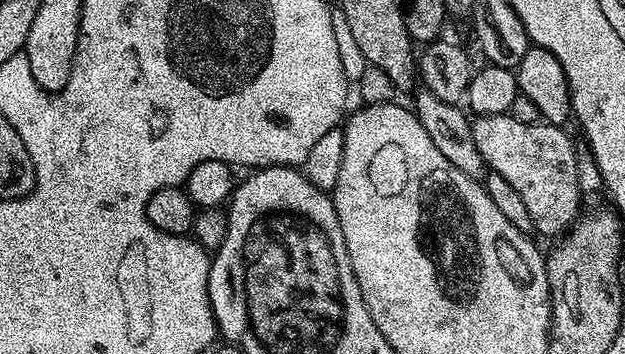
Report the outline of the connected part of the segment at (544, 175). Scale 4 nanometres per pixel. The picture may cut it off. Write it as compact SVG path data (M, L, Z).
M510 113L476 117L471 123L471 131L477 144L477 152L481 152L486 169L505 176L505 180L513 184L517 196L521 196L530 225L535 225L547 238L558 239L566 235L581 214L575 142L566 134L568 131L562 126L550 124L521 124L521 120L512 118Z

